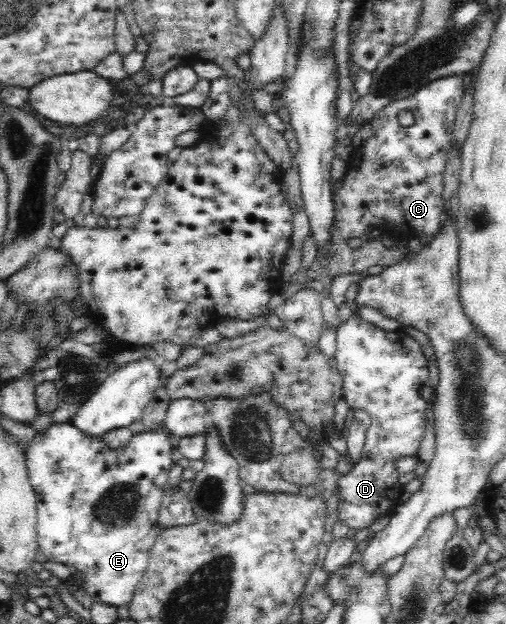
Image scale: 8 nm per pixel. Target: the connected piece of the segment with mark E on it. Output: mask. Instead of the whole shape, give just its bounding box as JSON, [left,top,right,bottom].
[25,422,174,607]

